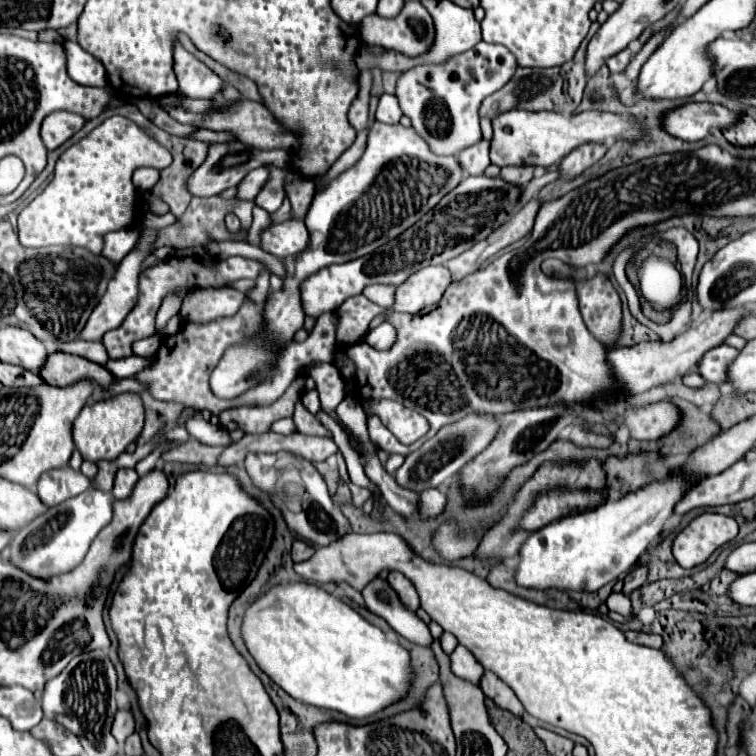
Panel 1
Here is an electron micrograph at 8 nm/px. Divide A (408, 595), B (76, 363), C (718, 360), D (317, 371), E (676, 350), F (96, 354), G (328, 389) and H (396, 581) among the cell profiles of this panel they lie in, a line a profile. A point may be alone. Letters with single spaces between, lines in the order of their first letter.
A H
B
C
D G
E
F

